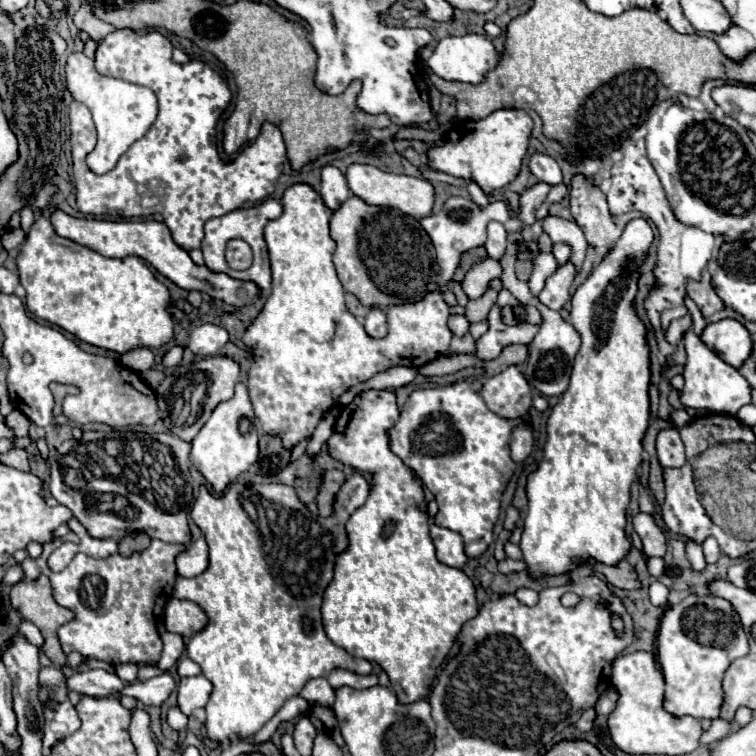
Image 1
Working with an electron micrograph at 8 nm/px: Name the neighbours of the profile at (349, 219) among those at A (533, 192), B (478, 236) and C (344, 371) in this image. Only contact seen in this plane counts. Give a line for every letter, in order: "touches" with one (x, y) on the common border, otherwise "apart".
A: apart
B: touches (434, 252)
C: touches (333, 254)

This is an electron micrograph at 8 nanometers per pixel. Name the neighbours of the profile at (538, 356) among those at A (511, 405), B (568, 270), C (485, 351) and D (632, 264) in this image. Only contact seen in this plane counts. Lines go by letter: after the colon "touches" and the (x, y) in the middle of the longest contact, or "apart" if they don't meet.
A: touches (526, 379)
B: touches (549, 307)
C: touches (534, 335)
D: touches (574, 357)

